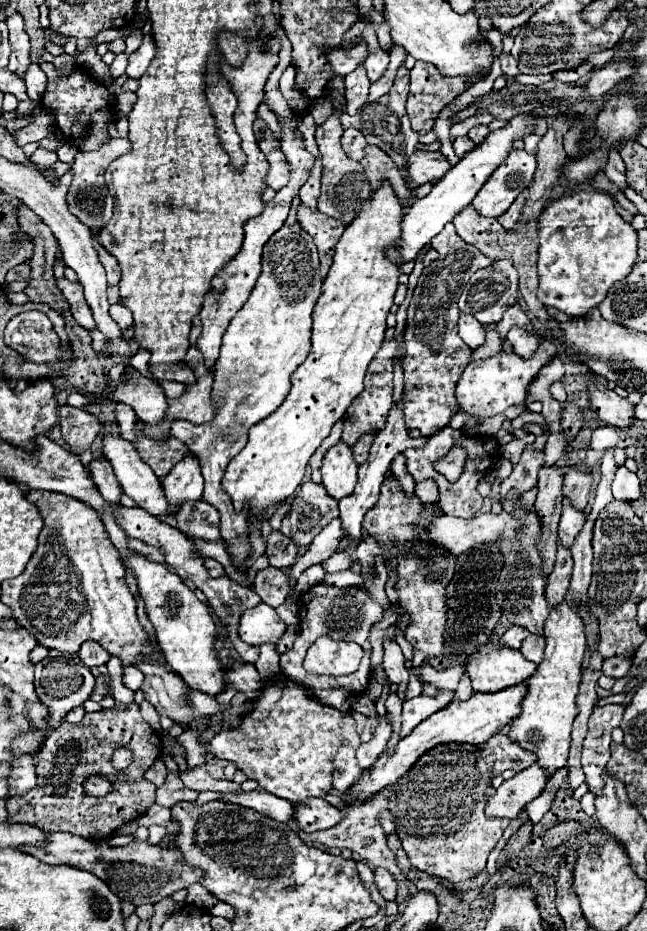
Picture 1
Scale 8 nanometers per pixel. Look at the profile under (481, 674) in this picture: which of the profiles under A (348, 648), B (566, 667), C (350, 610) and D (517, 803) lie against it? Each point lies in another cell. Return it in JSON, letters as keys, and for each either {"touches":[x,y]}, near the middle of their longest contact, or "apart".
{"A":"apart","B":{"touches":[533,673]},"C":"apart","D":"apart"}

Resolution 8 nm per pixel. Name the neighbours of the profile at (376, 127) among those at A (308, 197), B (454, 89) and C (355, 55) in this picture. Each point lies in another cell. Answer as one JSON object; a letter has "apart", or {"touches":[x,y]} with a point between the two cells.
{"A":"apart","B":{"touches":[406,109]},"C":"apart"}

